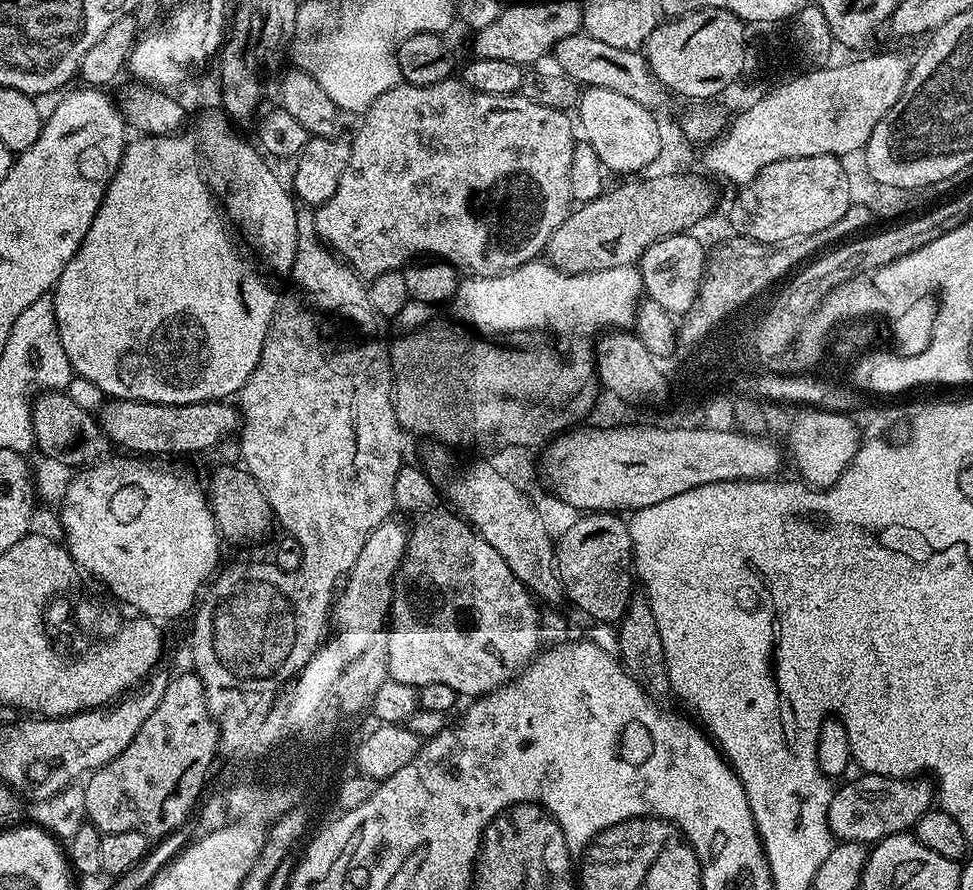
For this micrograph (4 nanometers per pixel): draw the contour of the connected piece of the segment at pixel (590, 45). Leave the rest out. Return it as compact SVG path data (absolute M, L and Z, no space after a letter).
M577 34L564 39L558 46L559 52L559 71L571 78L577 86L605 88L614 90L614 94L626 94L626 98L638 102L638 106L649 108L653 114L659 113L659 108L668 104L668 87L658 82L658 78L654 78L643 51L617 50L614 46L606 46L606 42L598 42L596 38L590 38L587 34Z

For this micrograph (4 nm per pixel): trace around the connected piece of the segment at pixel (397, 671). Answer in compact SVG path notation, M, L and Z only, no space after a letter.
M459 515L436 516L433 520L424 520L416 529L411 529L408 546L404 549L404 559L400 561L400 569L396 571L396 579L392 582L392 607L388 624L388 641L386 647L390 654L389 677L403 684L410 684L417 690L427 689L429 684L450 686L461 697L479 698L498 690L504 684L516 679L530 664L535 661L542 648L542 637L539 632L540 608L524 583L506 566L506 558L480 537L471 524Z

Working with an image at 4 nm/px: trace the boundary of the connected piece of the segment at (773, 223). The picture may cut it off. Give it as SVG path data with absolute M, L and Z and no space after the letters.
M811 156L810 158L786 158L782 162L770 162L753 178L743 185L732 200L728 216L737 237L757 240L760 244L775 246L781 242L791 242L797 238L813 238L819 232L827 233L843 221L844 215L854 203L848 176L839 159L834 156Z

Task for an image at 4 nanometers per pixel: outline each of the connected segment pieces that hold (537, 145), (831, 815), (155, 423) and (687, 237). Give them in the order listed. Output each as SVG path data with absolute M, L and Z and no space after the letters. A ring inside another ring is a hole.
M449 78L434 82L433 85L412 85L405 82L395 84L393 88L386 90L386 94L374 98L374 102L362 114L361 120L364 121L361 122L360 129L352 140L352 153L347 153L348 165L346 171L342 173L341 180L338 181L338 190L334 190L334 198L330 198L315 209L316 235L337 256L351 264L352 269L361 278L373 278L384 271L403 269L412 260L411 256L416 256L419 252L429 252L429 257L448 261L452 267L469 277L497 276L514 270L526 262L537 259L547 249L548 239L552 237L554 230L558 230L558 226L562 226L573 203L568 175L570 158L578 140L577 137L572 137L574 124L570 116L568 121L568 116L567 111L550 106L538 106L538 102L530 102L519 94L515 96L482 94L466 86L460 78ZM411 204L416 207L416 216L420 219L417 228L412 224L403 224L396 217L396 212L410 207Z
M864 774L853 784L837 787L828 807L828 829L837 841L852 841L871 846L899 832L915 829L916 824L933 807L934 788L924 778L896 780L892 776Z
M109 399L99 409L98 419L105 436L117 449L127 450L132 454L152 454L148 452L200 452L203 448L212 448L220 444L228 435L239 429L242 421L240 413L231 403L210 400L202 404L155 404L141 400Z
M687 232L659 239L647 248L643 258L638 261L647 297L660 303L674 316L682 316L692 308L700 289L700 280L704 276L707 251L692 235Z

